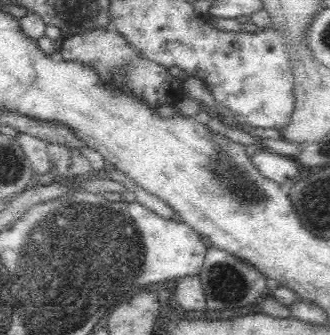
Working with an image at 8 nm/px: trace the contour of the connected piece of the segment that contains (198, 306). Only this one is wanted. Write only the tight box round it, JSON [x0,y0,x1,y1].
[171,275,207,311]

